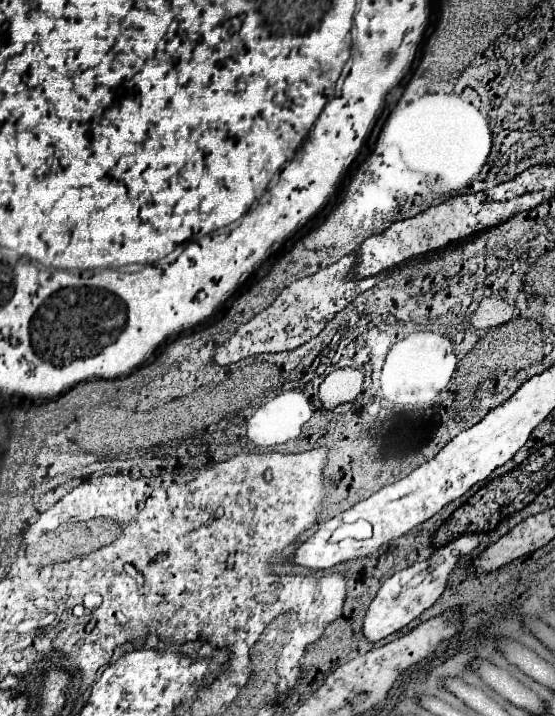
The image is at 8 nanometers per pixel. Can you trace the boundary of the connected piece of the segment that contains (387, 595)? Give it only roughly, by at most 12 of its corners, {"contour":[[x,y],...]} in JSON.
{"contour":[[465,535],[389,577],[363,619],[377,643],[417,619],[445,591]]}

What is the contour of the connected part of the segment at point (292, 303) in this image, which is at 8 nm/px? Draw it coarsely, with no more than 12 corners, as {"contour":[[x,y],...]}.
{"contour":[[349,255],[293,281],[213,363],[291,351],[389,271],[349,281]]}

